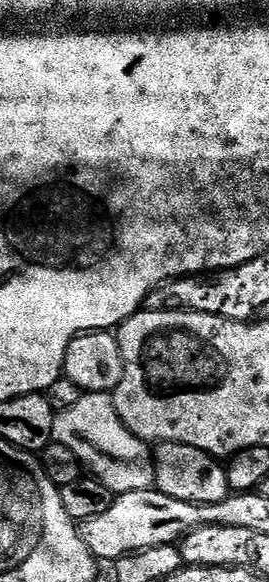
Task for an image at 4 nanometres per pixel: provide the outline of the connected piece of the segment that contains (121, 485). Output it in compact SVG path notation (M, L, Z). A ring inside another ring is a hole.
M89 392L73 402L73 406L56 411L53 440L61 446L69 446L86 471L109 486L111 492L118 494L155 488L155 461L149 455L148 445L123 425L115 409L114 395Z

